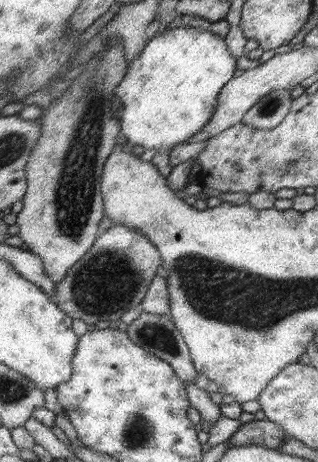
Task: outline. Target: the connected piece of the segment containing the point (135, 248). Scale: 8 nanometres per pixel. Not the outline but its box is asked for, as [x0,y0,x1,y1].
[54,224,162,326]

